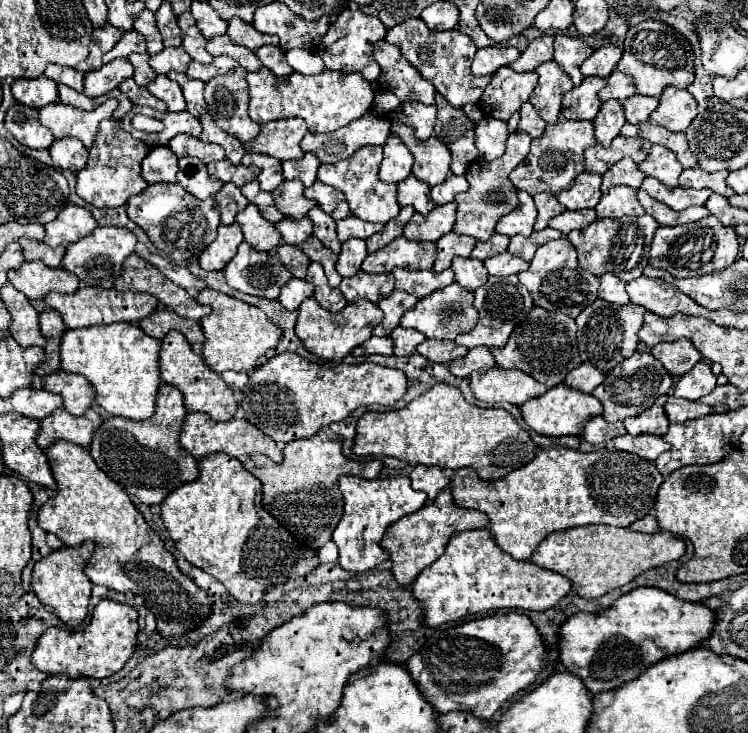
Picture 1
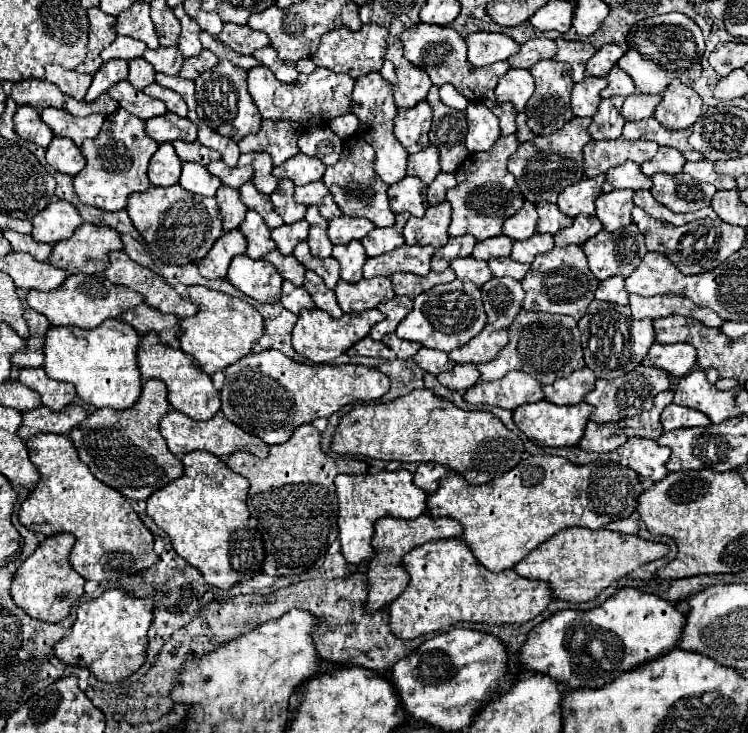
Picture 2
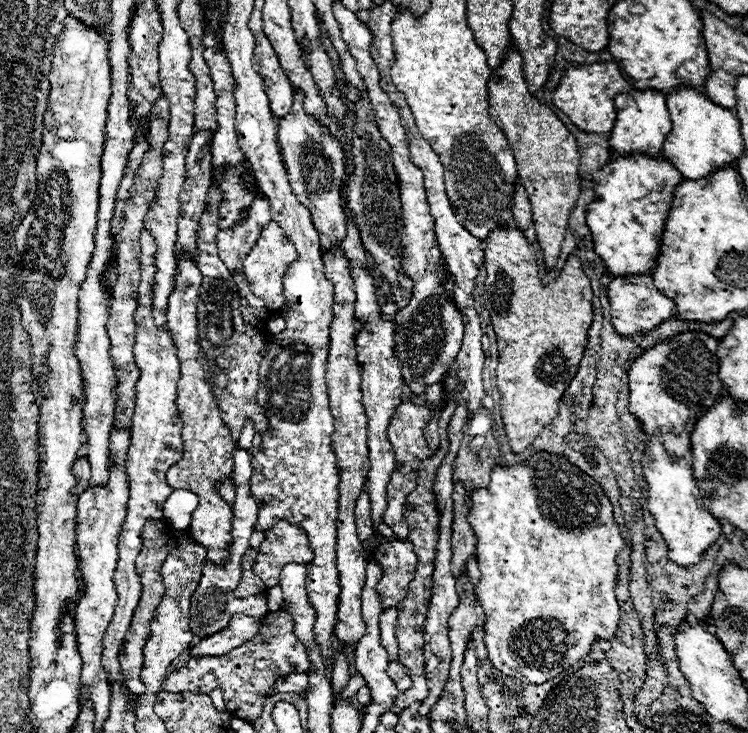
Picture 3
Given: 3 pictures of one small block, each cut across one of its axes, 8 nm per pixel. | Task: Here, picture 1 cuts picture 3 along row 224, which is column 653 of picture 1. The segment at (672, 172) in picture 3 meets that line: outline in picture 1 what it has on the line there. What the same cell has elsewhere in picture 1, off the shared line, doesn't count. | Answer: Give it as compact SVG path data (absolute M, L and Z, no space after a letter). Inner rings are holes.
M634 588L602 612L570 616L558 628L560 662L584 682L588 692L606 692L638 678L662 658L698 646L710 636L714 618L716 614L704 604L676 600L660 588Z

